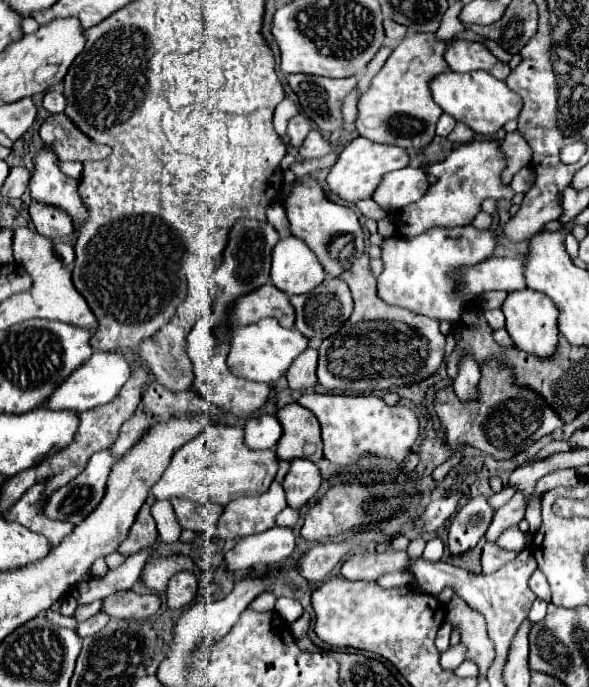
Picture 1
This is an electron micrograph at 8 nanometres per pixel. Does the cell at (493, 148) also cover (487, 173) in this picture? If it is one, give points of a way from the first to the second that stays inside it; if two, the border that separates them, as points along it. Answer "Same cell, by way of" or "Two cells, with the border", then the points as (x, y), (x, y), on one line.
Same cell, by way of (475, 167)

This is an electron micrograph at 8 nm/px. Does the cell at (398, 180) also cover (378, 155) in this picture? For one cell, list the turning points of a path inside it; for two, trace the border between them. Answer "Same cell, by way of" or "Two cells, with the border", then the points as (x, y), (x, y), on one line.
Two cells, with the border (372, 198), (387, 173), (409, 165)

